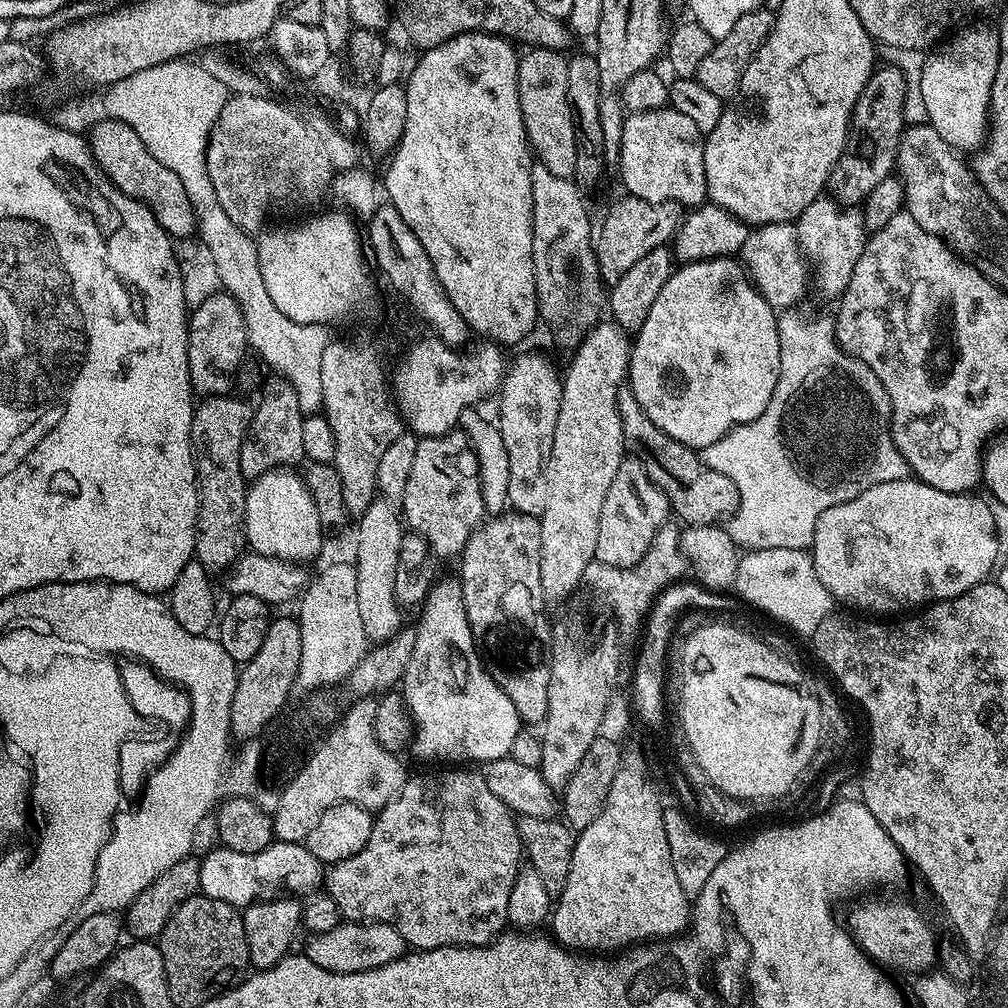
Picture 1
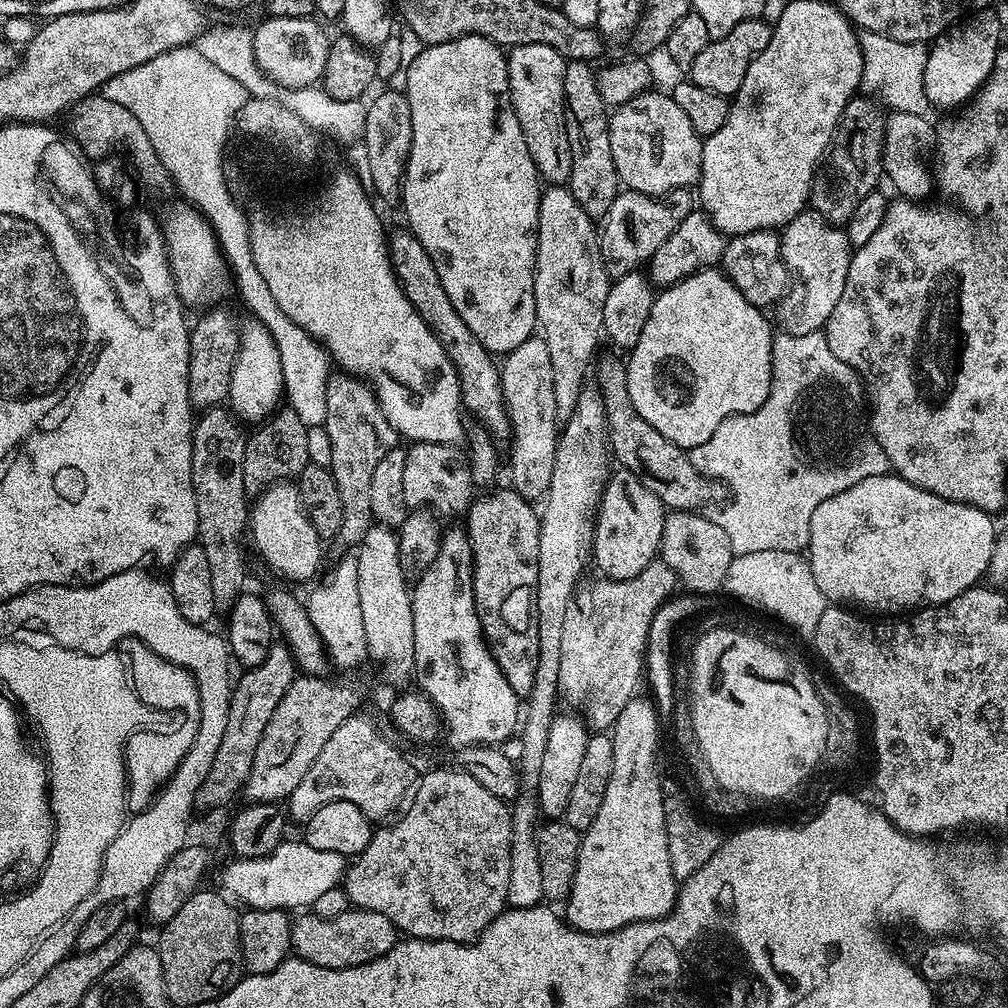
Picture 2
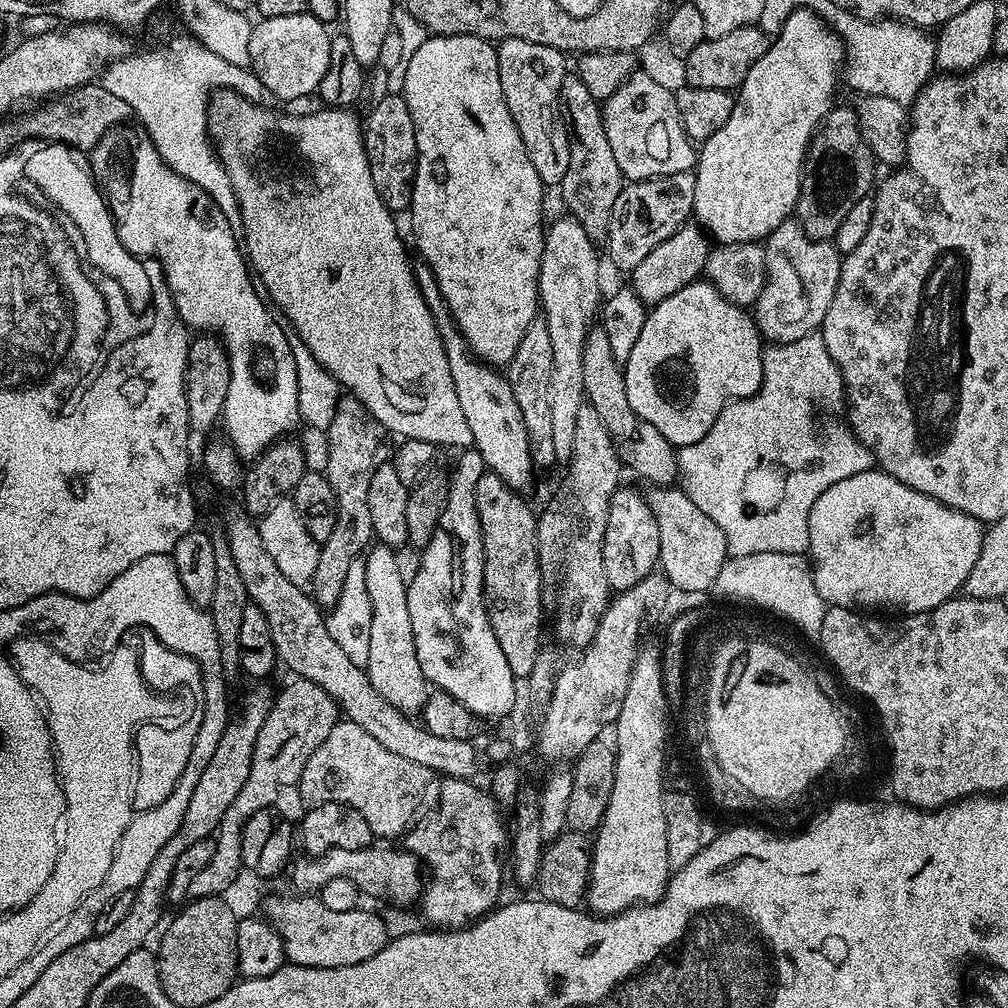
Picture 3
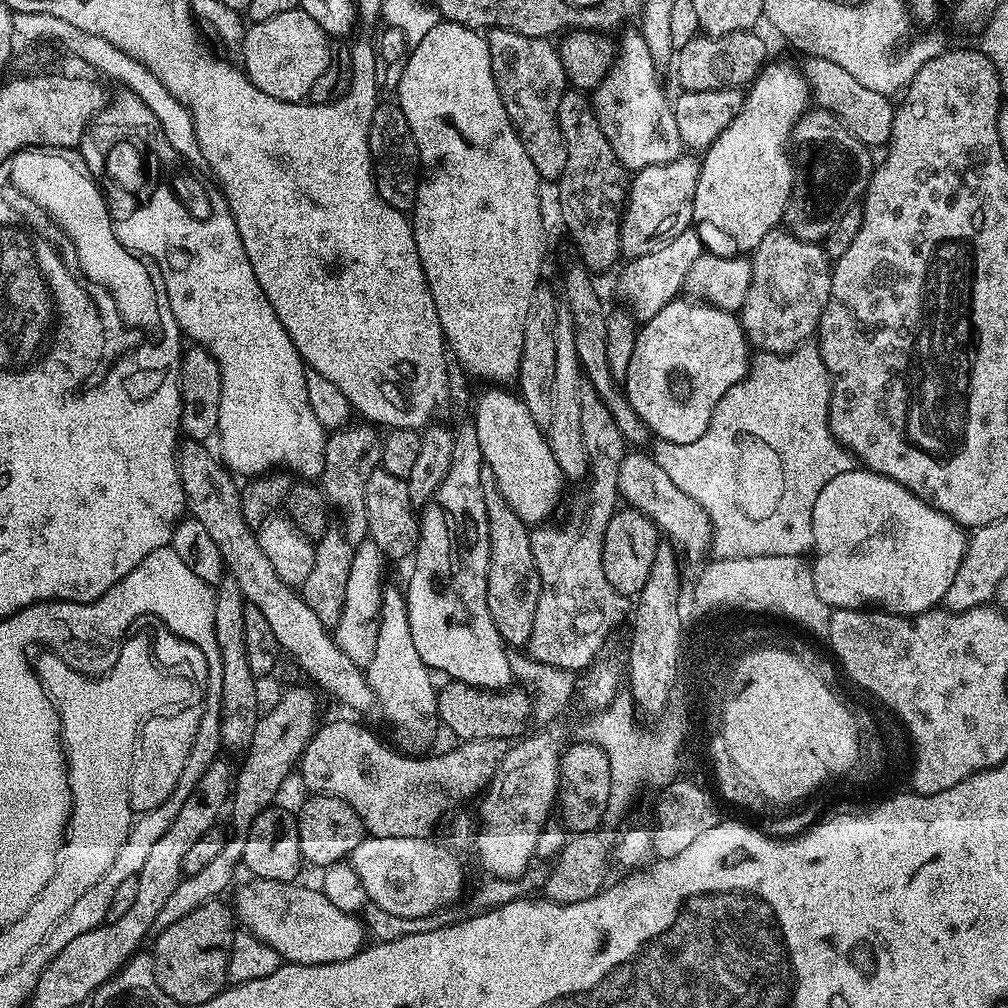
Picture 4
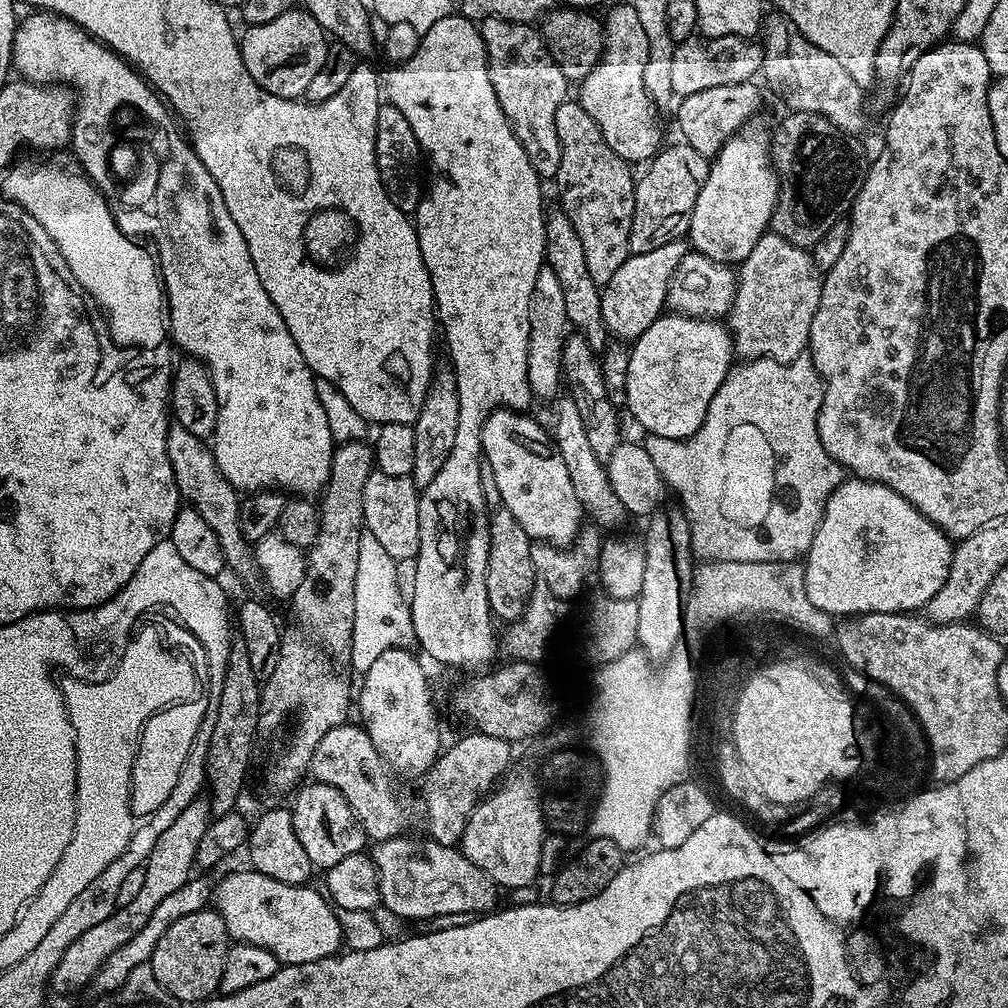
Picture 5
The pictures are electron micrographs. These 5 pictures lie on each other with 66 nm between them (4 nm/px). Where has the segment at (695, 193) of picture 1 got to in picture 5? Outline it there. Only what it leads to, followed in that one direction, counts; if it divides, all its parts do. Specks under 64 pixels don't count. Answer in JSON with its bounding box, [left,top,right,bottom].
[578,2,662,162]

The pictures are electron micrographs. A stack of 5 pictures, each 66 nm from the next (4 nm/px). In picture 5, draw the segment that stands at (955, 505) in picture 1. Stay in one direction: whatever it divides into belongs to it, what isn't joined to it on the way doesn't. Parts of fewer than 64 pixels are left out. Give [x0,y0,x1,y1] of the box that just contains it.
[803,478,953,618]

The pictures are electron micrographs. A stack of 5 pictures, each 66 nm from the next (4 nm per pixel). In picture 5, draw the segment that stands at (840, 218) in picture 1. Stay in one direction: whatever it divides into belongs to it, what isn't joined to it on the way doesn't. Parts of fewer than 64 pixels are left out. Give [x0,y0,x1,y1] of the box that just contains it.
[726,232,822,364]

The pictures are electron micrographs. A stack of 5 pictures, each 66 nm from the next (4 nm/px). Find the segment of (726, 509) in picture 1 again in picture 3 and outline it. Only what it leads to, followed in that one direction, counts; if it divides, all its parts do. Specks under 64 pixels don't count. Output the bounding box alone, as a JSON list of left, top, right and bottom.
[582,326,677,486]

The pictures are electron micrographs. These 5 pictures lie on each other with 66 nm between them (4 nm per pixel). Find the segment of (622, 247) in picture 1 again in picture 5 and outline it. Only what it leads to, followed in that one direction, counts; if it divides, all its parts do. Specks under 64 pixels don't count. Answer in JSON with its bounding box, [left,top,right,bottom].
[630,142,709,253]

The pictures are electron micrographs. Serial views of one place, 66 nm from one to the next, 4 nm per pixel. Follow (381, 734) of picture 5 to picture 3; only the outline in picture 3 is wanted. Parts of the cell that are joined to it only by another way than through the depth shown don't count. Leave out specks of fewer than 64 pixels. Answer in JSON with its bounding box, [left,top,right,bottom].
[363,543,430,714]

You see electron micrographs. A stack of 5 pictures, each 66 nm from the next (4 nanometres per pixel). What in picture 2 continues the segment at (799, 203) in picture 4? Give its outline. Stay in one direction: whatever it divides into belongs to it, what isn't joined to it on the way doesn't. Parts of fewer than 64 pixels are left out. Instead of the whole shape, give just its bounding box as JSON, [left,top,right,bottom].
[811,95,886,225]

